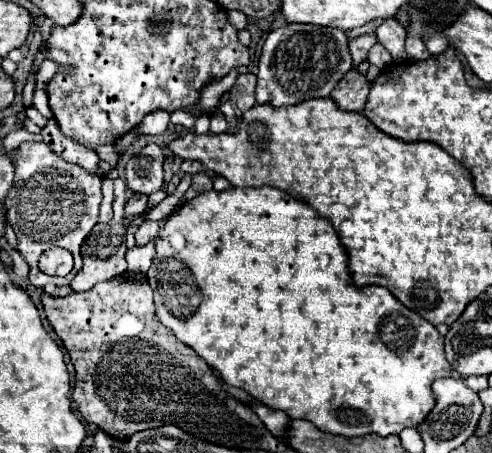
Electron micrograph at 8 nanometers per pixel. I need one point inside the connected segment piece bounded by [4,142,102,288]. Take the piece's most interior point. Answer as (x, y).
(46, 209)

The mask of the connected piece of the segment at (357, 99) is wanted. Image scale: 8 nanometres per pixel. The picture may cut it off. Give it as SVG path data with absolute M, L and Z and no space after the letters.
M358 70L348 72L348 76L344 76L344 80L340 80L340 84L332 90L330 98L342 108L342 110L352 110L352 112L362 112L366 106L366 98L368 98L368 90L370 90L370 82L364 74L360 74Z

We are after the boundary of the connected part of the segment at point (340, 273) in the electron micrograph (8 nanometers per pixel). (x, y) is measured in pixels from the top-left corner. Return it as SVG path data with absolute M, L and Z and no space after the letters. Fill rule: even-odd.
M248 186L248 188L228 188L222 192L210 190L182 204L182 208L178 208L166 220L156 240L156 260L154 260L156 264L150 266L146 276L154 290L156 312L160 322L166 324L166 328L170 328L180 342L192 346L200 358L204 358L214 370L218 370L218 374L226 384L246 390L258 402L270 408L284 410L290 418L310 420L318 428L324 428L324 432L332 432L338 436L364 436L370 432L376 432L380 436L400 434L402 428L416 426L432 410L434 396L430 384L436 378L454 374L444 354L444 336L440 336L440 332L432 324L428 324L422 316L418 316L410 308L404 308L404 304L400 304L400 300L396 300L396 296L392 296L388 288L356 286L350 278L346 260L348 258L344 246L340 244L332 224L324 222L322 216L318 216L312 208L308 208L308 204L302 204L300 200L272 186L260 186L260 188Z

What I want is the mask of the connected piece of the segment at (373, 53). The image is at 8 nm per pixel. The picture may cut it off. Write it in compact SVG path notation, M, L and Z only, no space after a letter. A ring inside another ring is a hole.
M374 44L370 48L370 52L368 52L368 62L378 66L378 68L384 68L384 66L388 66L392 62L392 56L390 56L390 52L382 44Z

